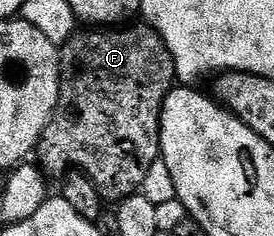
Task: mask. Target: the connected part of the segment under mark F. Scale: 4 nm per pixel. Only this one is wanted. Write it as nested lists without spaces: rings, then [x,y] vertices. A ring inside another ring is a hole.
[[[149,25],[128,26],[75,30],[69,41],[61,44],[62,80],[58,110],[50,118],[36,148],[37,162],[47,176],[62,177],[73,170],[83,171],[92,185],[96,185],[103,200],[110,202],[111,199],[114,205],[129,195],[139,194],[145,185],[148,169],[160,159],[162,106],[168,93],[176,86],[172,53],[168,53],[168,45],[164,45],[160,33],[153,31]]]

